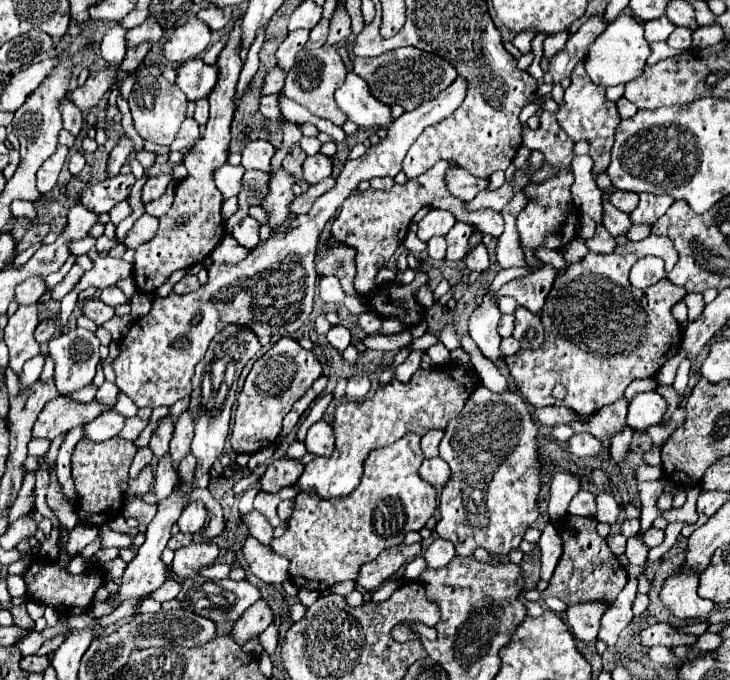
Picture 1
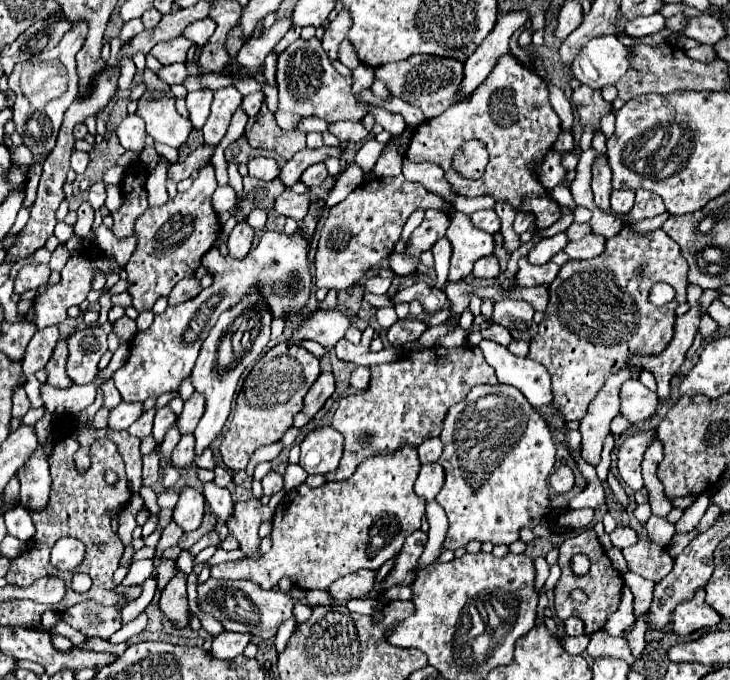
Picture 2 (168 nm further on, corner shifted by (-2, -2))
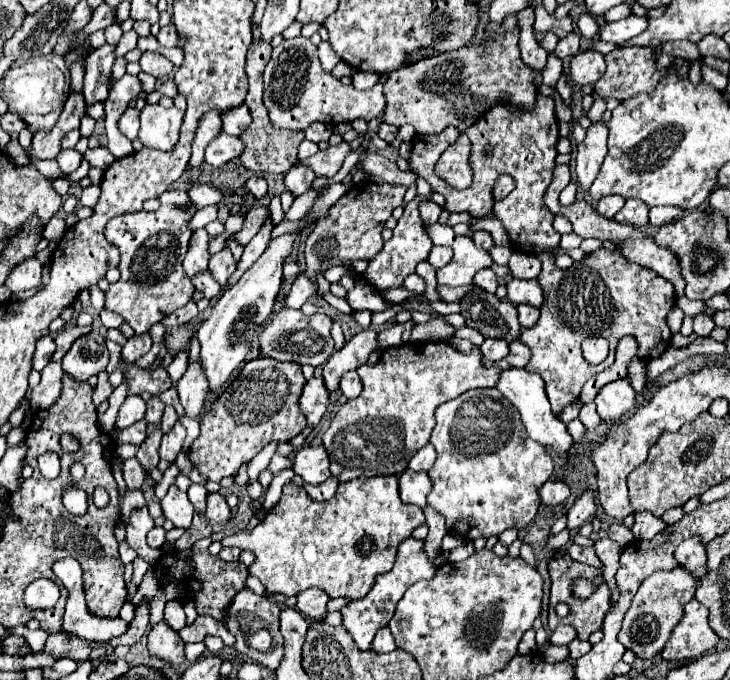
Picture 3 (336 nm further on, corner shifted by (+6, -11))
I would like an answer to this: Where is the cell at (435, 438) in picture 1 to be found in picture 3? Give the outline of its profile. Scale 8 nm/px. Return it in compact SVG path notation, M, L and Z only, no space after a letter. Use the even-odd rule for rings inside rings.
M431 444L423 446L409 462L409 468L419 472L419 470L429 470L435 464L435 448Z

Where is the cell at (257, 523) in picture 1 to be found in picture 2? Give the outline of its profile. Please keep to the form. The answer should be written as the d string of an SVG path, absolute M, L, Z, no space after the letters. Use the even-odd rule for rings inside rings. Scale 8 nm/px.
M213 481L211 483L203 483L203 495L205 495L205 501L207 505L211 507L211 511L219 517L219 519L227 519L233 511L233 501L229 497L229 491L225 487L219 487L215 485Z

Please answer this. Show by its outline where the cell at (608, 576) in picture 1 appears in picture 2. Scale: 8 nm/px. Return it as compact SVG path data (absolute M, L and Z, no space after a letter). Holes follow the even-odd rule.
M583 529L583 531L577 533L575 537L569 537L567 541L563 541L563 545L559 547L559 561L557 561L557 563L561 565L561 571L563 571L561 577L559 577L559 581L557 581L557 587L555 587L555 611L557 611L557 617L559 617L561 621L565 621L567 617L579 617L579 619L583 619L583 623L585 623L585 633L587 633L587 635L591 635L591 633L595 633L595 631L601 631L603 625L605 625L605 621L607 621L607 617L609 617L611 613L615 613L617 607L619 607L619 603L621 603L623 579L621 579L621 575L611 567L611 561L607 559L603 547L599 545L595 531L593 531L593 529ZM577 553L587 555L589 561L591 561L591 569L589 569L589 573L587 573L585 577L575 577L573 571L571 571L571 557L577 555ZM575 587L579 587L583 593L587 593L589 599L587 599L585 603L575 603L575 601L569 599L569 593L571 593Z

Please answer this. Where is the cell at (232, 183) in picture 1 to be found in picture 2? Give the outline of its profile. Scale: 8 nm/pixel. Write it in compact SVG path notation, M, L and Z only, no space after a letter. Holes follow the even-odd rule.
M225 185L225 187L219 187L215 193L213 193L213 209L217 211L217 214L223 213L223 211L231 211L236 204L236 193L231 189L231 185Z

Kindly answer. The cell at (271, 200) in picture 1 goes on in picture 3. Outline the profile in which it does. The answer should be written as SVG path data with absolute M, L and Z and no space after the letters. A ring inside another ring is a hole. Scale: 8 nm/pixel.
M341 142L339 146L329 146L327 150L319 150L315 156L311 158L305 158L305 160L297 160L295 164L303 164L303 166L309 166L317 176L325 176L325 178L333 178L345 156L351 152L349 144L347 142Z

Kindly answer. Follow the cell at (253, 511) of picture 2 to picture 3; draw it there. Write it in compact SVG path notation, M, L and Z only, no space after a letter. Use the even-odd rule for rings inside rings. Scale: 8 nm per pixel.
M215 492L215 494L209 494L207 498L207 510L205 510L205 516L209 522L215 522L215 524L229 524L231 522L231 508L227 506L225 498Z

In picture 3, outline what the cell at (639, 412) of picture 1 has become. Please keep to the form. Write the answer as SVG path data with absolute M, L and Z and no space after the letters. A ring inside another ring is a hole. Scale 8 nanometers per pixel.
M627 378L615 380L607 386L603 386L601 392L597 394L597 398L595 398L597 412L605 422L619 422L621 416L629 414L635 408L635 404L637 404L635 396L637 394L631 388Z

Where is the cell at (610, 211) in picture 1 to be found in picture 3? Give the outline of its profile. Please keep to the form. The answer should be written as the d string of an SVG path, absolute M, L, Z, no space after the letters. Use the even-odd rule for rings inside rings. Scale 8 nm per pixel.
M597 122L587 130L585 140L577 148L575 172L579 186L583 190L589 190L591 184L595 182L599 168L605 160L605 154L607 154L607 126L603 122Z

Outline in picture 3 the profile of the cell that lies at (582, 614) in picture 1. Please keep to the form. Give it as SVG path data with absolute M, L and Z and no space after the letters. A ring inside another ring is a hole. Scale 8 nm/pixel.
M559 626L557 630L553 630L551 632L551 638L549 638L549 642L551 644L557 644L557 646L561 646L561 644L569 644L569 642L573 642L577 638L577 632L575 632L575 628L571 628L571 626Z

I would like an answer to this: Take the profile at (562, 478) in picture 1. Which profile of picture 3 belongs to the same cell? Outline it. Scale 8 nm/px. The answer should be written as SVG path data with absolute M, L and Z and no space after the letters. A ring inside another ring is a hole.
M549 480L539 488L539 496L541 496L543 504L557 506L569 496L569 486L561 480Z

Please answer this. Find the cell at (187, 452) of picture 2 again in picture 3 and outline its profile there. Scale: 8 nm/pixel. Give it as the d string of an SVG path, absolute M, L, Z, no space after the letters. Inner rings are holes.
M177 422L173 426L173 430L169 434L165 434L161 440L161 460L173 464L183 448L183 440L185 440L185 428Z

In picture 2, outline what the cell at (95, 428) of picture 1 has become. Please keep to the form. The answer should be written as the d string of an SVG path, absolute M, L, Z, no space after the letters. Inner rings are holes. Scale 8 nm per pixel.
M119 403L111 415L109 415L109 427L111 429L129 429L131 423L135 423L143 413L143 403Z

